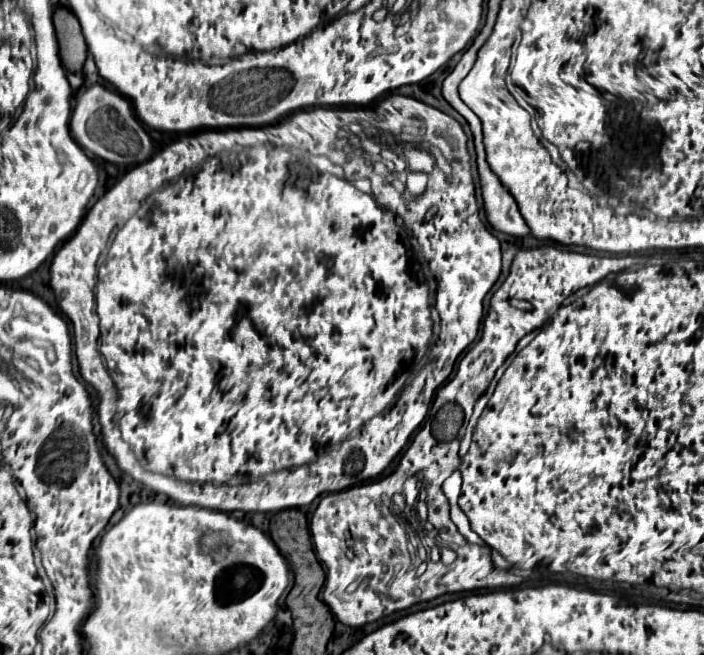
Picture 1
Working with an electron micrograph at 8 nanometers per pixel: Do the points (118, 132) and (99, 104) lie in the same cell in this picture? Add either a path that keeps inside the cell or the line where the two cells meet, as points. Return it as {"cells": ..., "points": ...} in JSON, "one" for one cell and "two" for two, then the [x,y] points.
{"cells":"one","points":[[104,118]]}

